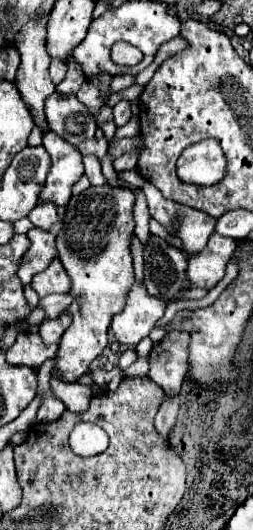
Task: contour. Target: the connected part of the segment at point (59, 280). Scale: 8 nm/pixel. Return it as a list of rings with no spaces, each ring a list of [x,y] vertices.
[[[55,258],[47,270],[43,270],[41,274],[35,274],[35,278],[31,280],[31,286],[35,288],[39,298],[53,294],[53,292],[63,294],[63,292],[71,290],[71,278],[63,270],[63,264],[59,262],[59,258]]]

